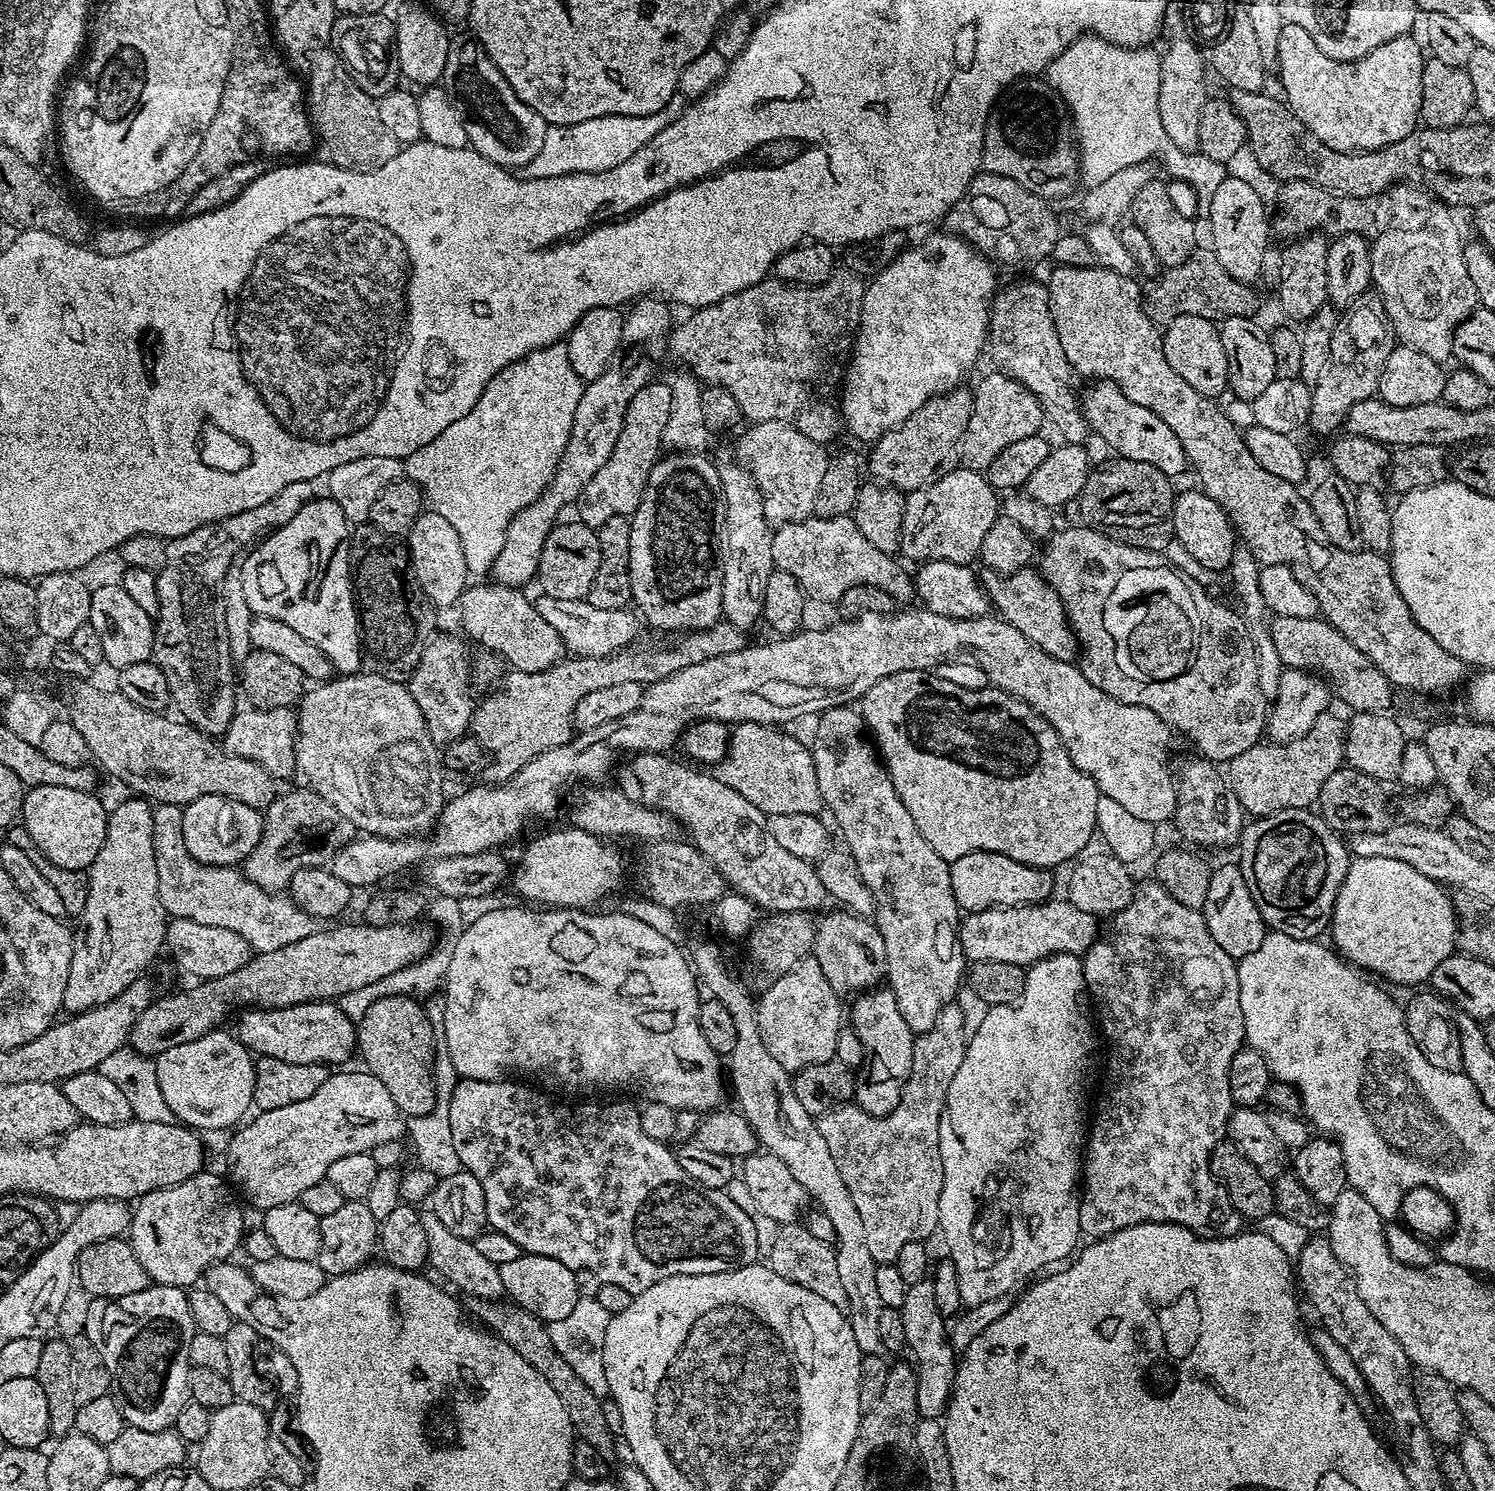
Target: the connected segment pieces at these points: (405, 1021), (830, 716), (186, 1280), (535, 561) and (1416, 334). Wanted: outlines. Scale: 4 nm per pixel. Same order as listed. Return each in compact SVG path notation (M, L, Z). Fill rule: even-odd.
M387 996L378 998L362 1014L362 1018L355 1025L356 1029L356 1047L358 1056L364 1059L363 1067L372 1072L373 1076L390 1090L390 1095L394 1098L394 1103L398 1110L405 1117L430 1114L436 1104L435 1078L433 1068L435 1066L436 1041L438 1032L432 1029L432 1020L424 1013L424 1008L419 999L410 996Z
M841 706L838 708L827 708L826 711L819 713L816 724L816 737L810 740L812 757L818 774L818 788L824 799L827 811L832 811L832 816L836 819L836 824L840 827L840 836L845 840L846 851L852 855L854 862L858 862L858 874L862 882L874 894L876 911L874 913L874 923L878 931L882 934L882 942L886 942L886 966L888 975L886 977L887 987L891 988L894 998L898 1002L898 1010L901 1010L902 1018L910 1026L915 1035L923 1032L929 1032L935 1027L939 1020L942 1010L949 1007L957 999L958 993L962 987L962 981L966 976L966 957L962 946L960 945L960 922L962 919L962 910L956 905L954 890L950 886L950 864L938 854L934 854L934 846L918 834L918 826L914 826L914 818L910 818L910 810L902 806L902 798L898 798L898 790L894 790L894 782L890 778L887 768L884 766L883 759L874 747L873 741L866 735L866 725L864 717L859 711L855 712L855 707Z
M202 1170L197 1176L186 1178L178 1186L166 1186L162 1190L150 1190L141 1196L131 1209L131 1225L126 1232L138 1262L146 1270L149 1281L175 1288L187 1289L205 1275L213 1264L227 1261L232 1251L241 1247L246 1225L241 1201L234 1195L229 1181L223 1175L215 1176L209 1170Z
M659 298L635 301L627 309L620 339L622 351L609 362L608 369L601 376L585 383L582 398L578 398L578 410L574 410L570 442L558 462L551 484L537 500L530 502L530 506L518 510L510 522L502 550L498 550L498 558L494 558L492 563L490 576L495 583L504 584L507 588L520 588L537 575L544 540L561 519L560 511L564 504L575 505L582 490L586 490L586 482L590 482L590 478L602 470L606 458L614 454L614 445L618 442L618 434L622 434L622 422L630 406L630 398L653 383L656 363L665 359L668 337L674 327L671 310Z
M1397 182L1388 189L1386 199L1388 199L1388 225L1384 229L1379 229L1380 237L1371 241L1372 250L1372 284L1375 291L1384 298L1384 309L1390 318L1390 322L1396 331L1396 339L1401 344L1405 344L1408 348L1418 350L1422 354L1426 354L1430 358L1444 362L1452 356L1452 339L1456 333L1456 327L1462 323L1466 317L1477 307L1478 301L1476 291L1474 290L1474 282L1470 282L1470 273L1466 271L1466 258L1464 257L1465 237L1460 237L1460 228L1456 225L1456 220L1452 217L1453 209L1445 204L1443 200L1433 196L1431 191L1423 190L1419 192L1413 185L1408 182Z

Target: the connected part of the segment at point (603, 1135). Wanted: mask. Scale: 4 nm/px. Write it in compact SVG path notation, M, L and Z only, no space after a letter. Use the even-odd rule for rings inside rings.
M460 1078L457 1085L454 1086L453 1093L449 1102L449 1118L450 1129L454 1140L454 1150L458 1152L461 1169L470 1174L474 1174L474 1178L478 1178L478 1182L482 1184L482 1194L486 1200L486 1218L488 1219L487 1227L493 1232L501 1232L510 1238L511 1242L520 1247L521 1253L530 1256L545 1256L546 1258L554 1258L558 1262L562 1262L562 1266L573 1269L576 1272L589 1272L594 1274L600 1280L601 1284L613 1284L614 1286L622 1286L622 1290L630 1290L633 1294L646 1290L650 1286L654 1286L663 1280L669 1280L672 1276L709 1276L710 1274L718 1274L719 1272L729 1272L741 1265L755 1264L761 1255L762 1249L758 1246L758 1234L754 1230L754 1222L750 1218L750 1214L746 1214L746 1210L742 1210L742 1206L738 1206L738 1202L734 1202L728 1196L727 1191L723 1188L707 1188L698 1182L694 1182L694 1178L690 1178L690 1174L686 1174L686 1170L682 1170L682 1166L676 1161L676 1153L663 1140L655 1140L650 1138L650 1134L646 1134L646 1130L642 1130L642 1122L640 1121L640 1108L624 1098L612 1098L609 1104L592 1104L596 1102L580 1102L584 1104L559 1104L559 1099L553 1098L547 1091L541 1090L539 1087L533 1086L528 1082L517 1082L512 1078L502 1080L465 1080Z

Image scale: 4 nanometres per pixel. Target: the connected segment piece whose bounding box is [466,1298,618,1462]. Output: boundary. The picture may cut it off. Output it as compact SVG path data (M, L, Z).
M472 1298L467 1303L467 1311L471 1315L473 1312L477 1316L475 1319L487 1331L499 1336L502 1342L514 1346L514 1350L518 1350L518 1354L522 1354L522 1358L526 1358L526 1362L530 1362L530 1366L534 1366L534 1370L538 1370L538 1374L542 1374L542 1378L546 1378L546 1382L554 1386L558 1398L562 1398L562 1406L566 1406L566 1414L570 1414L572 1431L578 1439L582 1442L590 1442L590 1446L594 1446L594 1450L598 1450L602 1458L606 1458L609 1462L615 1461L618 1440L606 1426L605 1416L602 1414L601 1397L595 1396L586 1384L575 1376L574 1370L566 1364L562 1355L558 1354L558 1350L551 1342L548 1325L526 1309L519 1308L517 1304L511 1302Z

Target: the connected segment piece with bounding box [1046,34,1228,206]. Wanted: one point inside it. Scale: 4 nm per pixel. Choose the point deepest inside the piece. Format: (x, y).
(1111, 92)

